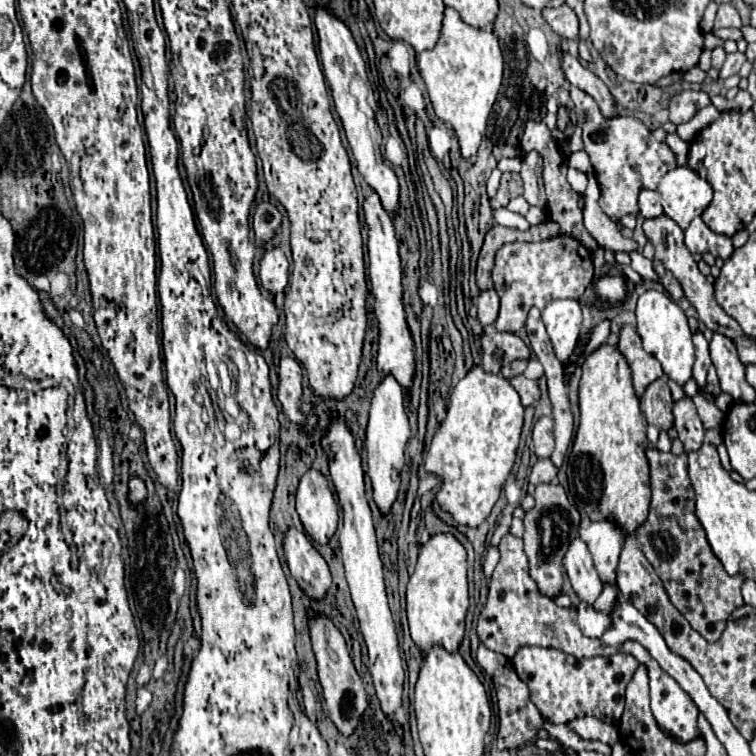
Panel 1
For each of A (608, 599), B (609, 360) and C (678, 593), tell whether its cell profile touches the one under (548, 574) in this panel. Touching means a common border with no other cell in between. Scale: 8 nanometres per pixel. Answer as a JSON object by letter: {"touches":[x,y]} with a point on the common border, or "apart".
{"A":"apart","B":{"touches":[576,507]},"C":"apart"}

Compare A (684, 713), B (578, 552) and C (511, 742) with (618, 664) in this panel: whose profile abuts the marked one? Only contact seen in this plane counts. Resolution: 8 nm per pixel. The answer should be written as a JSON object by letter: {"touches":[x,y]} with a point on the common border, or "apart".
{"A":{"touches":[631,654]},"B":"apart","C":{"touches":[527,688]}}

